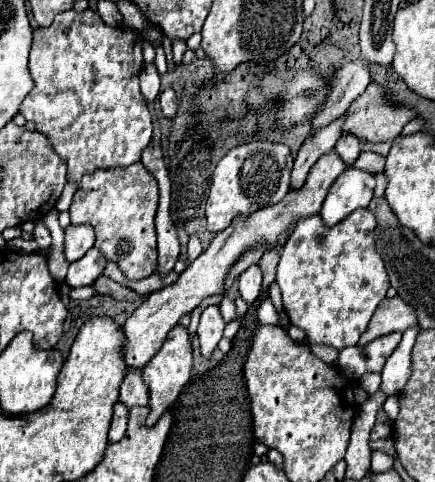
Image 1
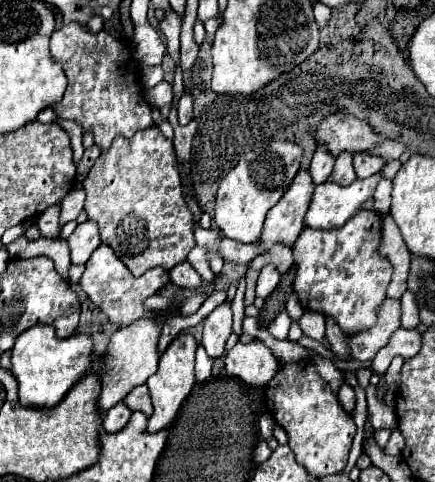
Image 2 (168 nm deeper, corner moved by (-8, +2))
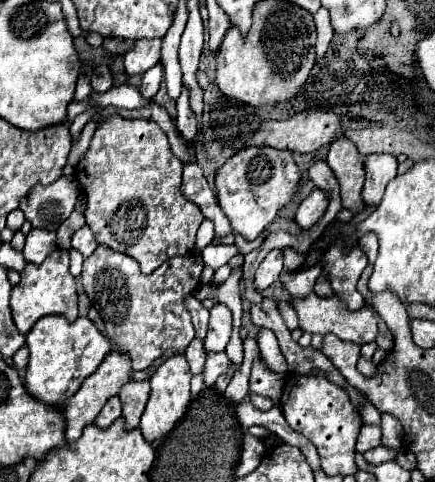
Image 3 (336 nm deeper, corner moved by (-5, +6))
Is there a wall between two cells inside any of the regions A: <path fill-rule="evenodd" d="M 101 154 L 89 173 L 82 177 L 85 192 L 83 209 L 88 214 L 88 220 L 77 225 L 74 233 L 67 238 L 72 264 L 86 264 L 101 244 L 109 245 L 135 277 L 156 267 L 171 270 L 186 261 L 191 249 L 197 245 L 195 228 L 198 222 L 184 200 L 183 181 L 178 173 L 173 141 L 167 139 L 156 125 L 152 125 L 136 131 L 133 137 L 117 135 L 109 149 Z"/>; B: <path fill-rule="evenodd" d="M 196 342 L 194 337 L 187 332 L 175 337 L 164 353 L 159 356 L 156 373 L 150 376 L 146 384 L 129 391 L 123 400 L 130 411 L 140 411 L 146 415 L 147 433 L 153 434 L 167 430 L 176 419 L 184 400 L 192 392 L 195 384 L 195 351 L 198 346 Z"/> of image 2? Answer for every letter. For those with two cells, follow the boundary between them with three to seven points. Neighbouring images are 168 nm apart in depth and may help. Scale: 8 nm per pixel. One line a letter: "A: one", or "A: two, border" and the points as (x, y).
A: two, border (88, 220), (92, 220), (96, 224), (101, 243)
B: two, border (146, 384), (152, 404), (152, 413), (148, 418)

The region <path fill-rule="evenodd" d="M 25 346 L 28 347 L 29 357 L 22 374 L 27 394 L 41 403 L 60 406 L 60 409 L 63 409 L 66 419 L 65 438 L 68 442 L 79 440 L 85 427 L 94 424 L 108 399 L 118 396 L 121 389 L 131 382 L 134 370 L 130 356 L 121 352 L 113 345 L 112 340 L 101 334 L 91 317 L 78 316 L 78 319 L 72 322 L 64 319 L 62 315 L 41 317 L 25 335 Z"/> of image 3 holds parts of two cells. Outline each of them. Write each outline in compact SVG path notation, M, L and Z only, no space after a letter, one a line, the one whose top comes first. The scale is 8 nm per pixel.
M48 315L37 320L27 332L25 346L29 357L22 374L27 394L46 405L61 406L96 372L104 357L112 352L113 342L101 334L91 317L78 316L76 321L69 322L62 315Z
M113 345L112 352L104 357L104 361L97 367L96 372L85 379L79 391L75 393L75 396L70 397L70 399L67 399L67 401L60 406L60 409L63 409L63 412L65 412L65 438L68 442L79 440L85 427L94 424L97 415L99 415L108 399L113 396L118 396L121 389L123 389L127 383L131 382L131 374L133 371L128 353L121 352L121 350Z

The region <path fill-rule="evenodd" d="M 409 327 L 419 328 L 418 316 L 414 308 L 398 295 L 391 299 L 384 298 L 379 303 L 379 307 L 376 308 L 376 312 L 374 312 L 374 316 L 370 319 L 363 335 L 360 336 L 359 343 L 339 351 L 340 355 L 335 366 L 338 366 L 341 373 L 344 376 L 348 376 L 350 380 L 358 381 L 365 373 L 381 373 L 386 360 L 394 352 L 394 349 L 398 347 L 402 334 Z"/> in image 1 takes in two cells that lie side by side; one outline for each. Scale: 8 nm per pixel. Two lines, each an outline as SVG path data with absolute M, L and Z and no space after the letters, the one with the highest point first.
M398 295L391 299L384 298L376 308L374 316L370 319L363 335L360 336L357 345L363 346L389 333L404 333L409 327L419 328L418 316L414 308Z
M399 332L389 333L363 346L353 345L339 351L335 366L350 380L359 380L365 373L381 373L386 360L402 339Z

